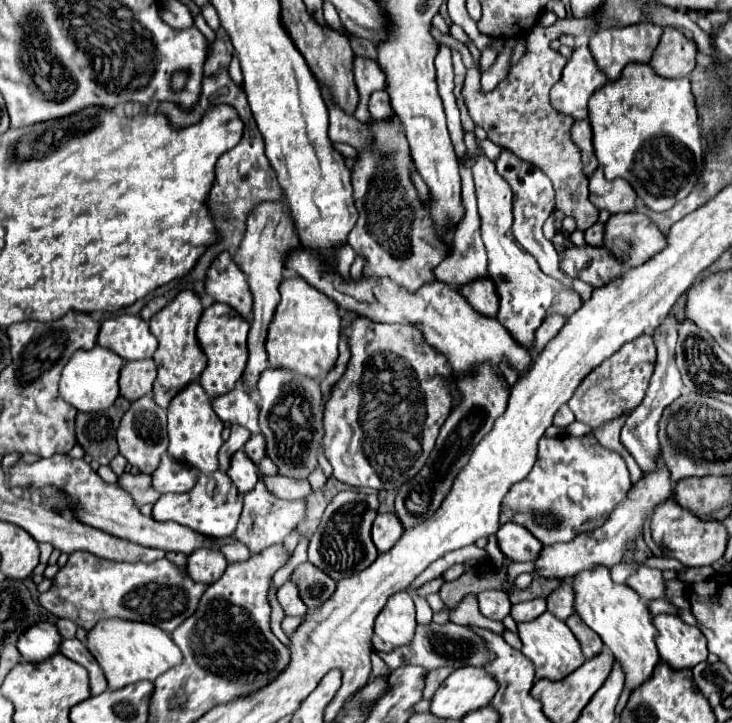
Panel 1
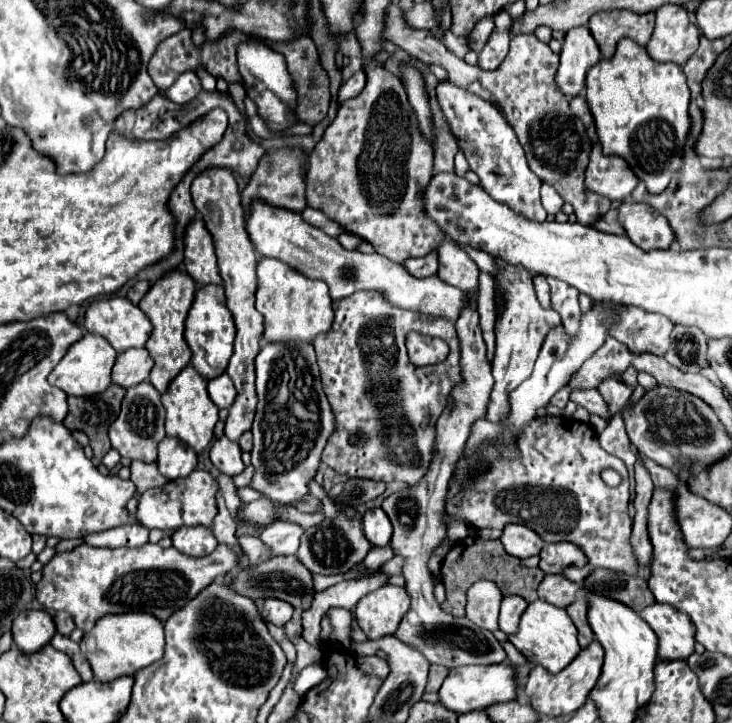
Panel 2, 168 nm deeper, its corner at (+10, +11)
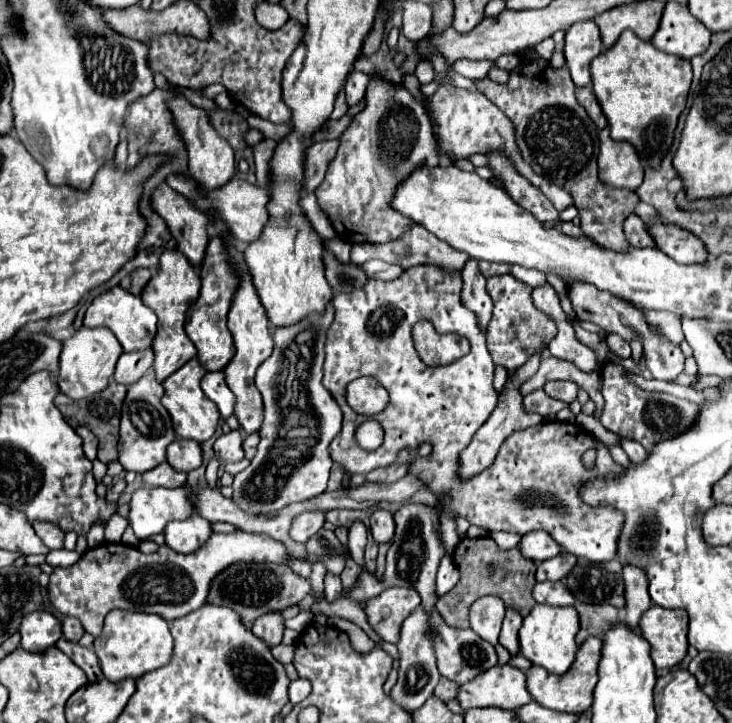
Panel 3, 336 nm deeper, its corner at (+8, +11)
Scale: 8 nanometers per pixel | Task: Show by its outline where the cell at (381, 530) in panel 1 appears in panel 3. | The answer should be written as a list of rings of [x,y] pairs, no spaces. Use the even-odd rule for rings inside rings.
[[[375,510],[371,516],[371,534],[375,542],[389,542],[395,534],[395,520],[393,514],[387,510]]]

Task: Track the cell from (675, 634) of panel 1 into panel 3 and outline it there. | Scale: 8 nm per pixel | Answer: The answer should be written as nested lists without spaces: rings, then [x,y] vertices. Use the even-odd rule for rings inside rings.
[[[651,606],[641,620],[641,636],[651,646],[657,670],[675,668],[687,654],[687,612]],[[645,630],[645,634],[643,634]]]

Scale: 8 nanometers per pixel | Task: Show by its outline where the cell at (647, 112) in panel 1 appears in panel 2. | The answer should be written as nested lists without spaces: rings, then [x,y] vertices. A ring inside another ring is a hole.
[[[625,38],[619,40],[617,52],[609,60],[599,60],[587,72],[585,96],[589,110],[595,120],[599,144],[605,156],[621,156],[635,176],[645,182],[651,194],[661,194],[673,176],[683,166],[683,146],[691,130],[691,116],[689,116],[689,86],[685,82],[685,74],[677,64],[659,64],[649,58],[643,46],[635,44],[633,40]]]

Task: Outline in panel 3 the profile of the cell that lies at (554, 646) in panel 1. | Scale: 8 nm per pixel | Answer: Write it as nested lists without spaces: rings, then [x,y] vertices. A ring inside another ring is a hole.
[[[537,604],[529,616],[523,618],[523,626],[519,630],[519,640],[521,640],[521,654],[531,660],[535,666],[543,666],[545,670],[553,674],[565,674],[577,654],[577,644],[575,636],[579,632],[579,616],[573,606],[547,606],[547,604]]]

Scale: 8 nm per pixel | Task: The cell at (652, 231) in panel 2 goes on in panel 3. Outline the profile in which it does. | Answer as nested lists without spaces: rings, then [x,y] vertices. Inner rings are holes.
[[[657,220],[653,226],[647,226],[657,248],[663,250],[679,264],[703,264],[707,260],[705,244],[685,228],[669,226]]]

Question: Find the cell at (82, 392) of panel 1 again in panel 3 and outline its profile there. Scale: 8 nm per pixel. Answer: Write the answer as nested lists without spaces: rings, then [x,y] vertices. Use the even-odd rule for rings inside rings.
[[[85,326],[79,328],[69,340],[63,342],[63,348],[61,348],[59,376],[57,376],[61,392],[71,396],[73,400],[81,400],[81,398],[87,398],[91,394],[105,390],[121,354],[123,354],[123,348],[111,330],[85,328]]]

